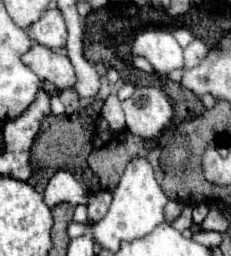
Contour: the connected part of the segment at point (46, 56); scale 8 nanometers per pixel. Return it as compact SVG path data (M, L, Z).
M34 45L28 53L22 55L22 59L24 59L24 63L28 63L28 67L32 67L32 71L42 81L50 81L58 89L68 89L76 81L70 59L48 47Z

